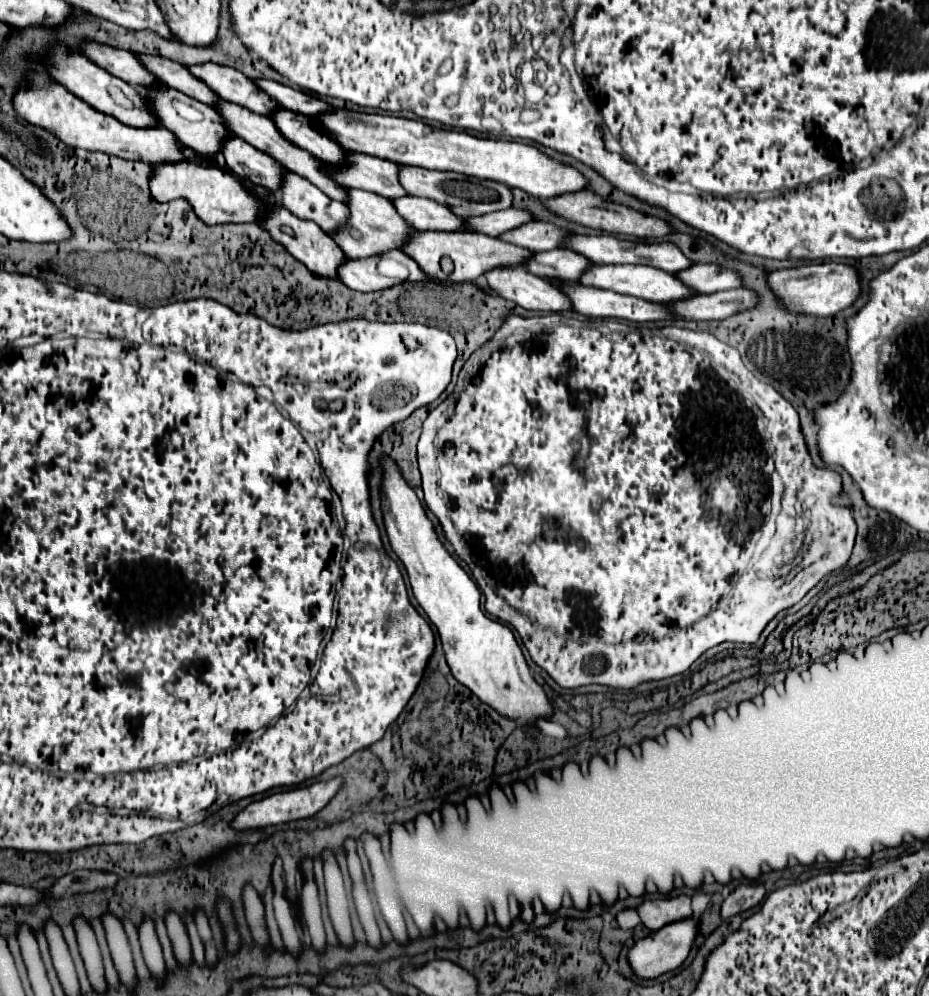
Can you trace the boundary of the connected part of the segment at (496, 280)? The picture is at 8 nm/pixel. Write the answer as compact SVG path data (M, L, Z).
M524 268L490 270L488 274L484 274L484 278L498 296L502 296L526 310L534 310L534 312L574 310L568 296L564 296L560 290L552 288L544 278L534 276Z

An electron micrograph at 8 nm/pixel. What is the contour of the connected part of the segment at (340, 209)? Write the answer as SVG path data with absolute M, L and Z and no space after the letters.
M286 170L282 186L282 206L302 220L316 222L326 234L332 234L348 222L348 206L330 200L308 180Z

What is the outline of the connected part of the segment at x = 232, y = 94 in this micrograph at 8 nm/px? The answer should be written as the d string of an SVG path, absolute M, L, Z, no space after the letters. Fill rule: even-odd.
M200 64L200 66L190 66L188 68L196 78L204 80L212 90L220 94L220 98L234 102L238 106L244 106L256 114L272 116L280 104L264 90L260 90L252 80L248 80L242 72L228 68L228 66L218 66L218 64Z

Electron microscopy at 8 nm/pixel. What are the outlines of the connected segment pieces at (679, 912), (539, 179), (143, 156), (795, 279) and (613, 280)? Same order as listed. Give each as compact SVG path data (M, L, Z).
M680 896L680 898L666 898L666 900L646 900L640 908L638 908L640 920L642 924L656 932L666 924L672 922L680 922L686 920L688 916L692 916L692 908L690 908L690 898L688 896Z
M332 110L320 116L320 124L332 134L332 138L346 146L350 152L362 152L368 156L392 160L396 164L420 166L428 170L458 172L480 180L502 182L510 188L520 188L536 198L556 198L560 194L574 194L588 188L588 180L574 166L558 162L536 146L520 144L512 140L490 140L476 138L466 132L434 128L422 120L406 120L398 116L360 114L348 110Z
M42 74L32 76L34 86L22 88L14 96L14 110L20 118L34 126L42 126L46 130L56 132L56 136L72 148L82 148L90 152L106 152L114 154L126 160L140 160L148 164L160 164L160 162L184 162L188 156L184 154L184 144L164 126L156 128L144 128L136 130L132 126L124 126L116 118L108 114L100 114L86 102L80 102L72 92L68 92L62 84L50 82Z
M840 262L824 264L804 264L788 270L778 270L768 274L772 290L782 298L782 306L790 312L802 312L812 316L832 316L856 302L860 296L860 272L854 266Z
M592 266L586 270L586 274L580 278L584 286L604 288L618 294L628 294L636 298L644 298L650 302L676 302L676 300L688 300L696 296L698 292L682 284L674 274L668 274L664 270L652 268L652 266Z

